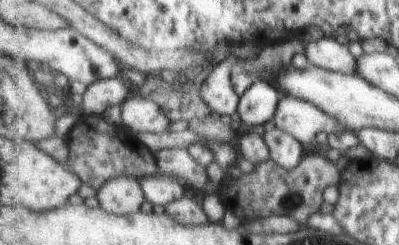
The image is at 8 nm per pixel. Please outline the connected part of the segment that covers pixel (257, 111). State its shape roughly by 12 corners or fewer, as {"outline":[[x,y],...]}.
{"outline":[[256,80],[241,96],[243,125],[260,129],[274,119],[278,91]]}

